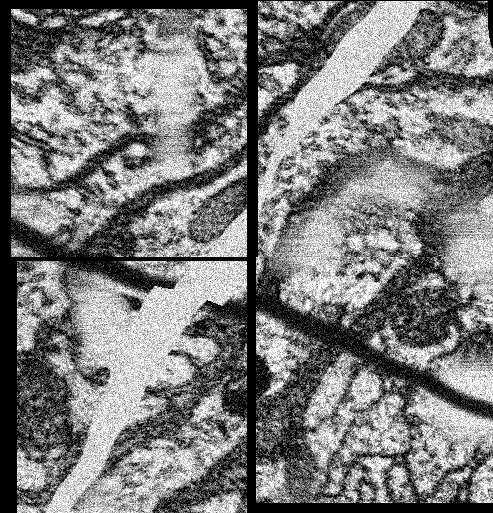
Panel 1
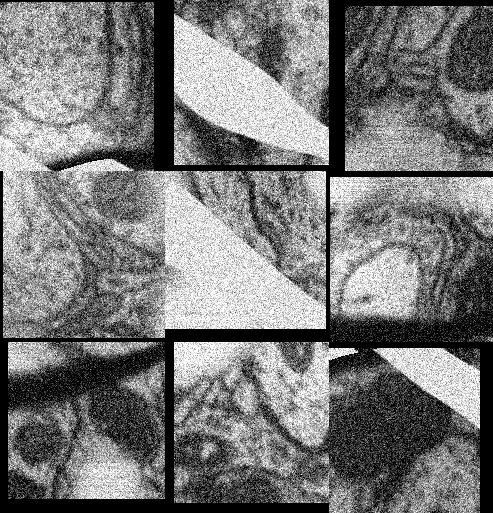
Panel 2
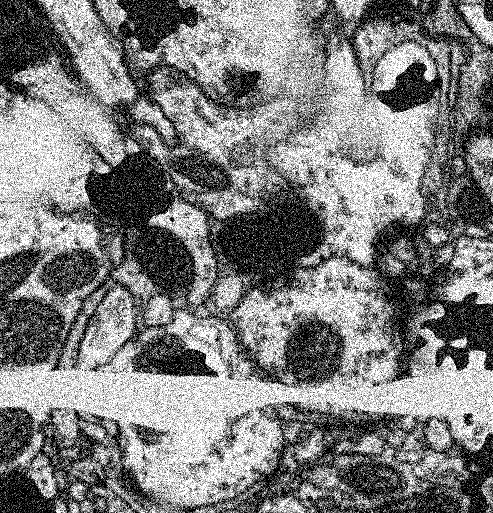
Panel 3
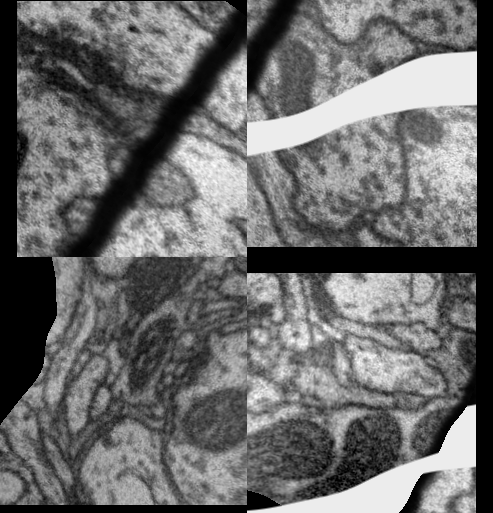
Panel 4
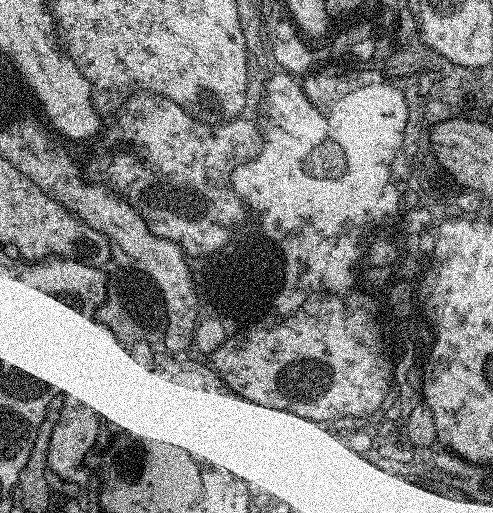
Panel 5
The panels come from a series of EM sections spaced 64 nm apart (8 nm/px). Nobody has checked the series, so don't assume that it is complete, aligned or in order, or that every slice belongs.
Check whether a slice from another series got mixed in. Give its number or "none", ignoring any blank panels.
1

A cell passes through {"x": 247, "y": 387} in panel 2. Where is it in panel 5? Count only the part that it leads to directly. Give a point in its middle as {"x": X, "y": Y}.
{"x": 422, "y": 428}

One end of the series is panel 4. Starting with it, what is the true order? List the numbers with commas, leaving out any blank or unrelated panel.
4, 5, 3, 2

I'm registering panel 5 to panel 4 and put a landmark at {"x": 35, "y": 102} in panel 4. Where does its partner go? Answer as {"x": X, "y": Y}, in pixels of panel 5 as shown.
{"x": 362, "y": 365}

